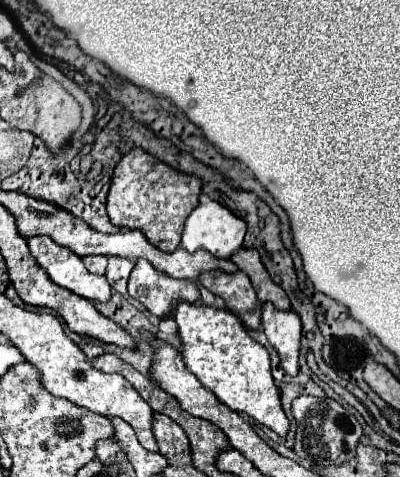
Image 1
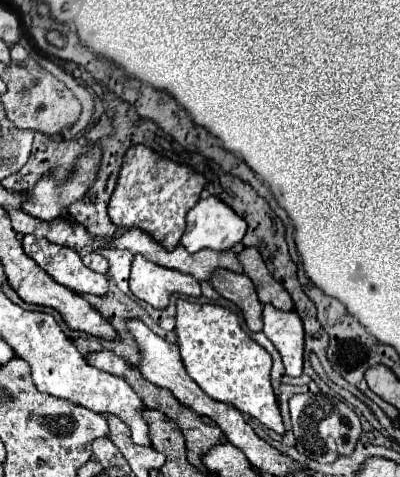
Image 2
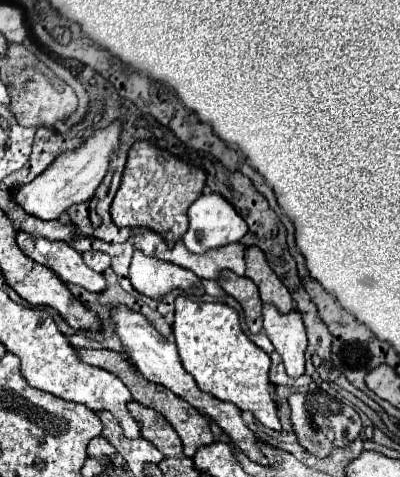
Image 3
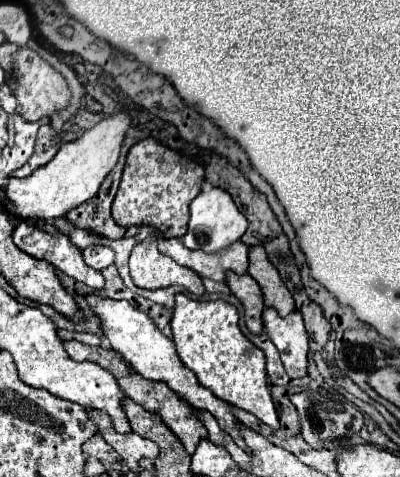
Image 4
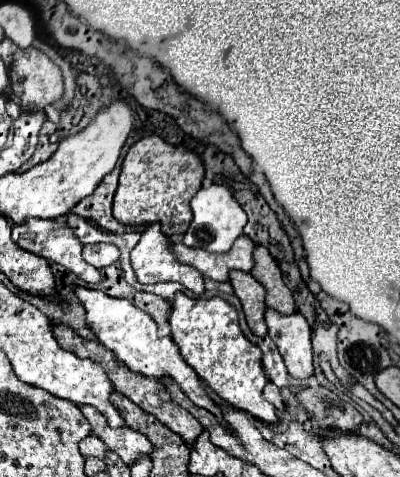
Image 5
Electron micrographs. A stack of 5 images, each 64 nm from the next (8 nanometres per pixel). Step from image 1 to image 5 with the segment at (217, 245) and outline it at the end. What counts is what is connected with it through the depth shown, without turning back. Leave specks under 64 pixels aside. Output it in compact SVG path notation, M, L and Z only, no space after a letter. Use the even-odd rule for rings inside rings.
M212 184L208 188L202 188L190 202L192 206L192 222L190 228L186 230L182 242L192 248L204 248L208 252L228 252L234 244L234 240L242 234L242 228L246 224L246 212L234 198L234 194L222 186L222 184Z

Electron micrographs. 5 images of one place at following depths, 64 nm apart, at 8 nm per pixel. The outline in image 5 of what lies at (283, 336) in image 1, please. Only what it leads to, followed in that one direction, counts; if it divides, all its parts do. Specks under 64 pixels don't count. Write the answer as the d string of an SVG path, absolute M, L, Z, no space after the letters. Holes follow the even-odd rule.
M266 310L266 324L268 334L276 342L286 368L290 376L294 378L312 378L314 376L314 364L312 364L312 328L300 316L300 312L294 312L290 316L284 316L276 310Z

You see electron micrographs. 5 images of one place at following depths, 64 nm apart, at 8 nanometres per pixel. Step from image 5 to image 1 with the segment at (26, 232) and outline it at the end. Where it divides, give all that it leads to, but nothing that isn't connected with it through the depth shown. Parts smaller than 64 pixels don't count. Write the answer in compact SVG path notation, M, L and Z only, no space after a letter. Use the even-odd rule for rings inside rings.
M32 236L26 242L30 254L48 272L52 282L88 300L106 302L110 298L110 284L106 276L88 272L82 258L70 248L58 246L48 236Z

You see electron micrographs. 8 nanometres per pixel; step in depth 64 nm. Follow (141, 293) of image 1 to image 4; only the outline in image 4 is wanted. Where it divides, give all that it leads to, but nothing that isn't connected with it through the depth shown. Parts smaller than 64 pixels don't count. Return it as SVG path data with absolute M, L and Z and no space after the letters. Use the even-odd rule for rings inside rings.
M158 232L134 246L130 254L130 276L138 288L164 288L180 284L194 296L204 294L202 278L194 270L176 264L170 256L158 250Z

